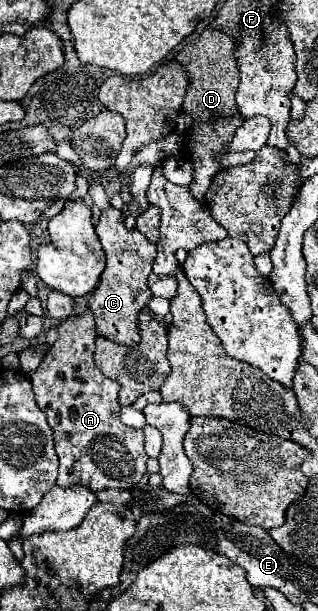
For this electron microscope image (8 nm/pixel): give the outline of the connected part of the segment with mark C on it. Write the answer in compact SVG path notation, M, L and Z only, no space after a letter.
M109 208L101 214L97 224L97 236L103 244L103 252L107 256L107 268L101 276L97 290L89 296L89 310L93 310L97 332L101 336L109 336L119 344L135 344L139 338L137 330L137 314L151 300L151 292L147 288L147 276L152 272L152 264L157 256L157 246L139 230L127 230L121 222L121 212Z

